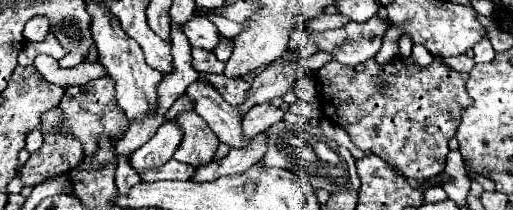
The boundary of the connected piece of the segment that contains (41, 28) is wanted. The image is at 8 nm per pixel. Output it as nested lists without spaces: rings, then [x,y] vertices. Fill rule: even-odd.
[[[34,16],[34,20],[28,20],[26,28],[24,28],[24,38],[28,42],[42,42],[46,38],[46,32],[48,32],[48,18],[44,16]]]

